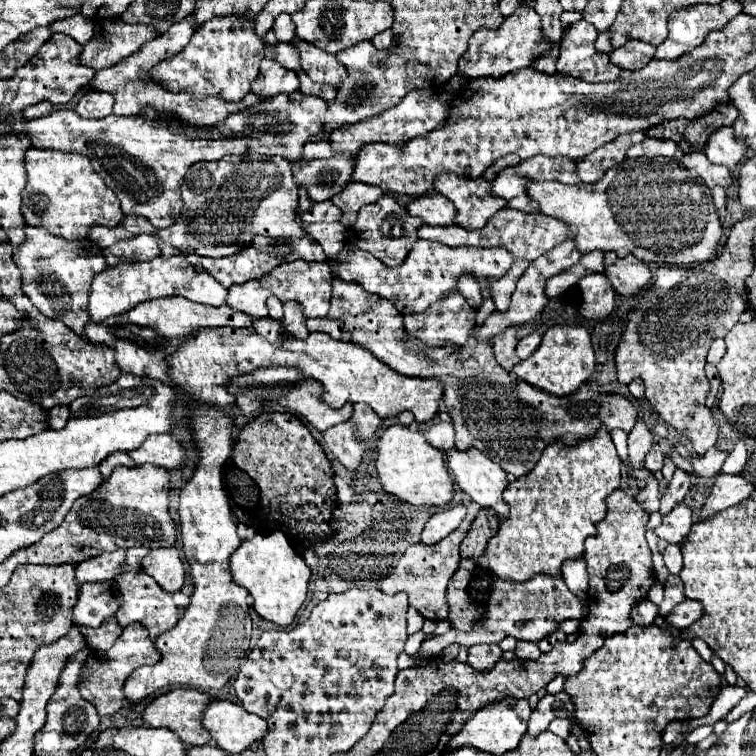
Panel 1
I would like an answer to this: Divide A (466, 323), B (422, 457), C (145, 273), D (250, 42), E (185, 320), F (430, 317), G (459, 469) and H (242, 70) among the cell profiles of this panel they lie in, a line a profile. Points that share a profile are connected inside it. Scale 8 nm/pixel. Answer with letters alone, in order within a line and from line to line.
A F
B
C
D H
E
G

